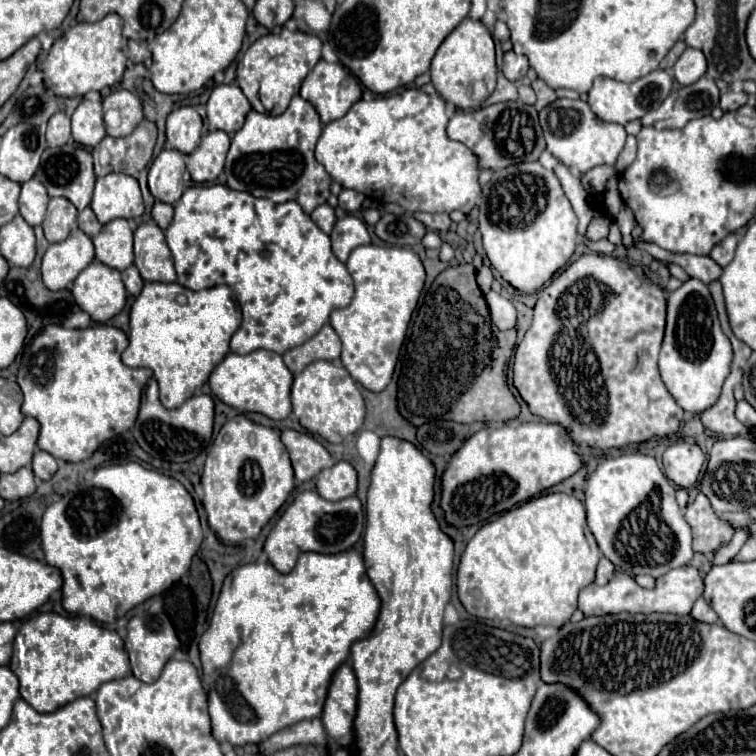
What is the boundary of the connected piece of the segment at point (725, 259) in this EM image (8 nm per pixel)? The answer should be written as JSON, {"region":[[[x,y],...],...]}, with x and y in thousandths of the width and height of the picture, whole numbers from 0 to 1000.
{"region":[[[962,310],[962,312],[940,331],[938,339],[956,354],[959,349],[964,349],[964,347],[970,344],[972,328],[975,328],[975,312],[972,312],[972,310]]]}

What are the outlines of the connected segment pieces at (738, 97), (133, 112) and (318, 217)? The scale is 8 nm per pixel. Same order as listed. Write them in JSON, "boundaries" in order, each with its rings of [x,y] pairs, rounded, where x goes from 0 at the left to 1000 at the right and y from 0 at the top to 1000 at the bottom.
{"boundaries":[[[[962,122],[962,124],[954,127],[951,143],[954,143],[956,148],[964,148],[964,146],[980,143],[983,138],[988,138],[988,124],[985,124],[985,122]]],[[[152,119],[136,132],[139,169],[144,180],[171,180],[189,159],[189,143],[181,127],[171,119]]],[[[435,270],[419,272],[419,275],[411,280],[411,288],[414,288],[414,294],[417,294],[430,310],[438,310],[438,304],[443,302],[443,294],[446,294],[443,278],[440,278]]]]}

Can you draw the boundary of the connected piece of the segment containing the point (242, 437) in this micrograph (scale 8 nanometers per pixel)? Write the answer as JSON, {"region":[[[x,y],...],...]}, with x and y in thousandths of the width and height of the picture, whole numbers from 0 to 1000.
{"region":[[[316,548],[290,569],[274,608],[266,640],[271,638],[271,677],[287,712],[316,720],[324,712],[340,712],[345,698],[377,667],[390,638],[382,601],[361,566],[351,565]]]}

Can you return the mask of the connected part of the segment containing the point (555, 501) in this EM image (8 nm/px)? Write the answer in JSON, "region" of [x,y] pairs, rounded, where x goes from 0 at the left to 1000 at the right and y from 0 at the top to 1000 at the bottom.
{"region":[[[734,651],[708,656],[657,688],[644,690],[620,714],[607,751],[604,751],[604,783],[615,807],[631,817],[671,817],[684,828],[742,828],[753,823],[763,807],[763,786],[787,767],[787,749],[795,738],[774,712],[774,669],[761,656]]]}

